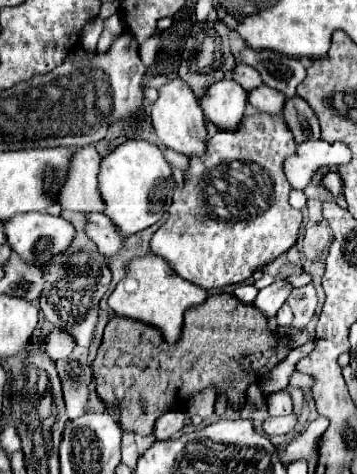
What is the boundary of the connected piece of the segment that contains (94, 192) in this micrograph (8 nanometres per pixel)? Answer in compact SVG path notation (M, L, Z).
M85 146L75 152L67 182L59 194L59 204L63 210L81 214L105 212L103 198L99 194L99 166L101 156L95 146Z

